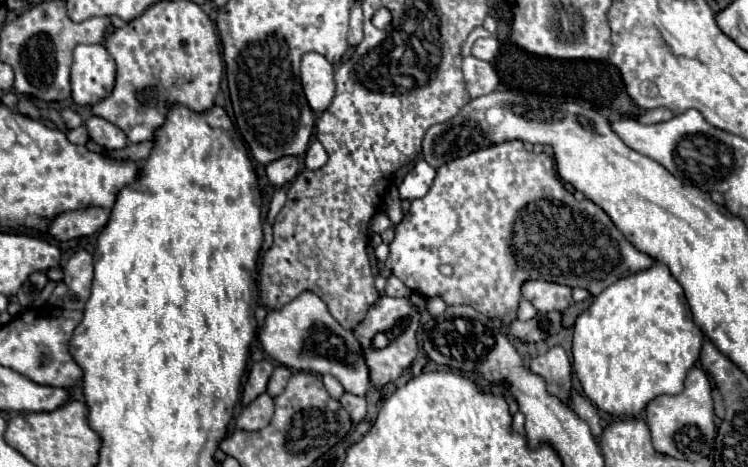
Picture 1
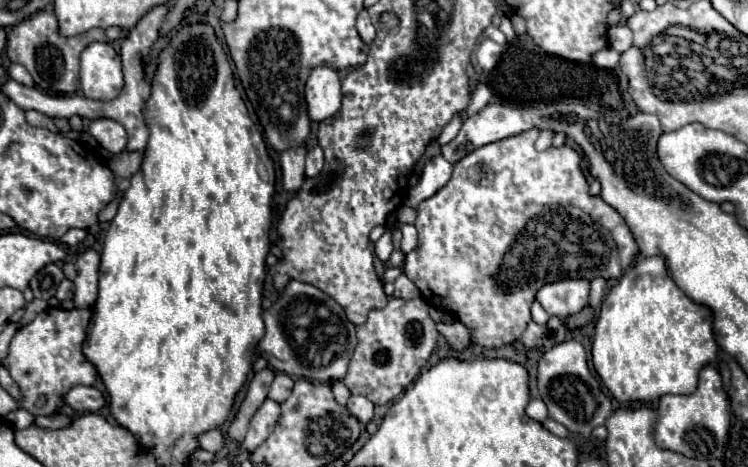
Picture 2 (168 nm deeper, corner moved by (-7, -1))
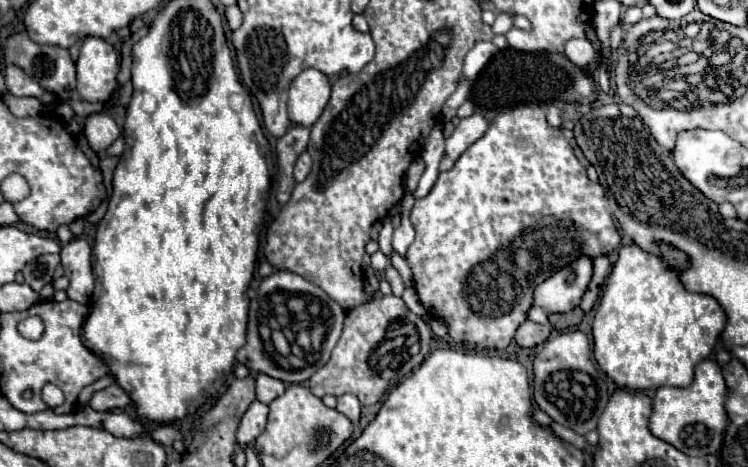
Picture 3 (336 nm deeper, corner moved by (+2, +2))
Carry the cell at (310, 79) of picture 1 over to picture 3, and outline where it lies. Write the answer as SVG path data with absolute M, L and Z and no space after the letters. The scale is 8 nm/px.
M315 68L303 70L289 88L287 112L289 120L311 128L321 116L325 104L329 102L331 84L327 76Z

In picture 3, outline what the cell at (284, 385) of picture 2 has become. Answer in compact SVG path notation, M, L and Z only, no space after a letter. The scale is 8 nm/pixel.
M257 374L257 400L263 402L263 404L271 404L277 396L281 396L285 392L285 384L271 378L271 376L265 376L265 374Z

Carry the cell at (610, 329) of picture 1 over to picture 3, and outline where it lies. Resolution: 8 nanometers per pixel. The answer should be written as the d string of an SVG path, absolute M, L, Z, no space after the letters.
M664 242L659 247L659 256L635 244L619 250L593 320L595 360L621 388L689 386L695 366L713 354L727 322L713 296L687 292L681 284L679 272L689 266L686 254Z

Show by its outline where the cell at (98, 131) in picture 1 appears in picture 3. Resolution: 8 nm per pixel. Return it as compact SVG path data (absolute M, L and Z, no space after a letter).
M93 114L87 118L85 136L89 140L89 146L101 154L121 136L121 130L107 114Z

